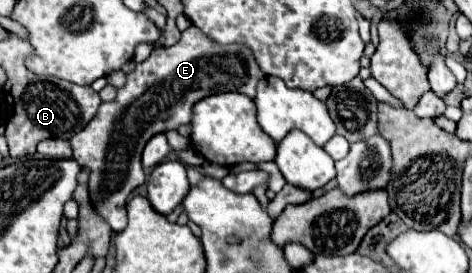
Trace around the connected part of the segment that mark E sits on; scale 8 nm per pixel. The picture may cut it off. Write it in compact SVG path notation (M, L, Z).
M197 26L183 30L177 44L153 50L145 62L127 74L127 84L117 90L117 98L101 102L97 116L71 138L73 158L91 170L91 202L115 232L127 226L127 196L145 182L141 166L145 142L157 132L187 124L191 108L199 98L219 92L243 92L255 98L255 86L263 76L249 46L217 44Z

